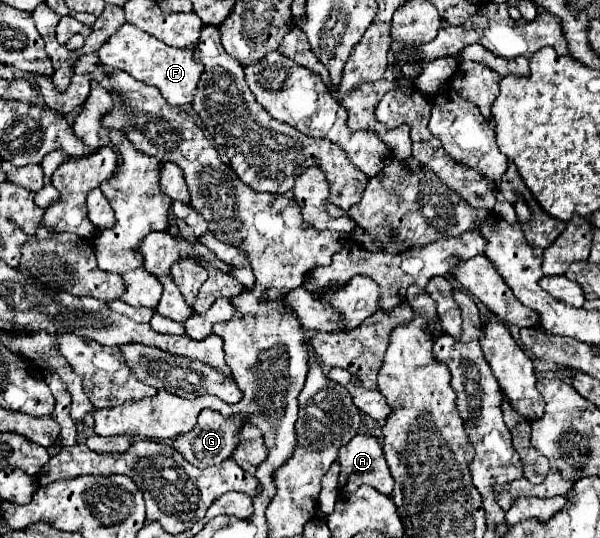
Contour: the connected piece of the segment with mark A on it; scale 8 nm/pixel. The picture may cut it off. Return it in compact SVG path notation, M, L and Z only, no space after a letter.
M357 434L349 444L337 452L341 464L339 486L345 492L355 492L359 486L369 484L385 496L393 492L393 478L387 468L385 454L375 436Z

